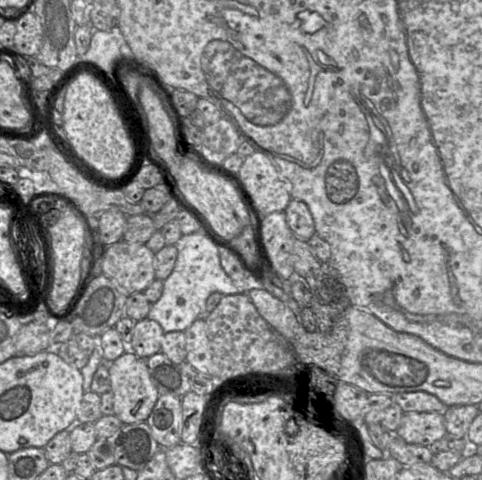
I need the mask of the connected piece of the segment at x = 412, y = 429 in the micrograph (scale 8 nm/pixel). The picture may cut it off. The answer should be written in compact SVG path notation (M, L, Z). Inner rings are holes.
M406 412L394 434L409 444L429 447L446 434L443 412Z

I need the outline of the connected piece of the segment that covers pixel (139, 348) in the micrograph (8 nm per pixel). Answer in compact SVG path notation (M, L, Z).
M148 318L136 321L130 349L138 357L147 359L161 351L164 331L161 325Z

